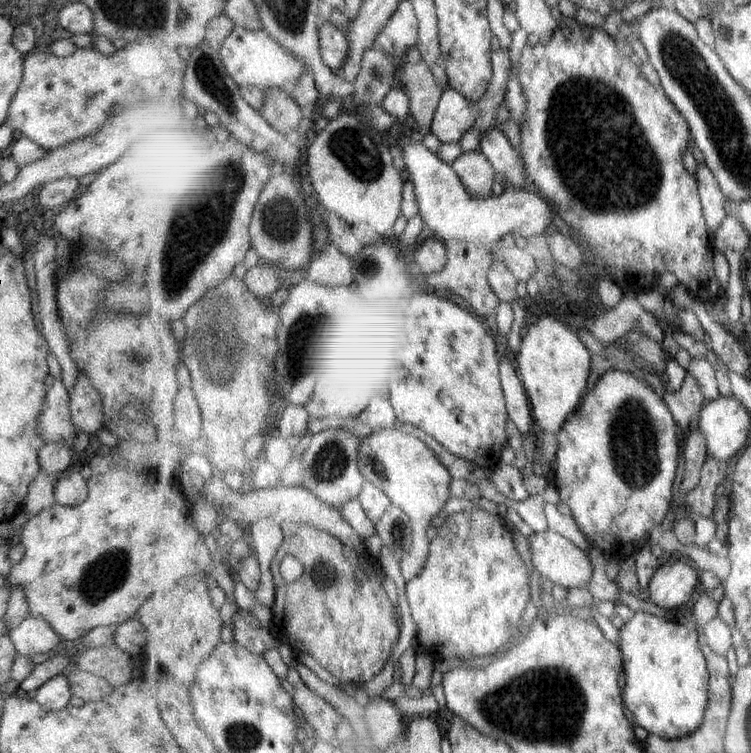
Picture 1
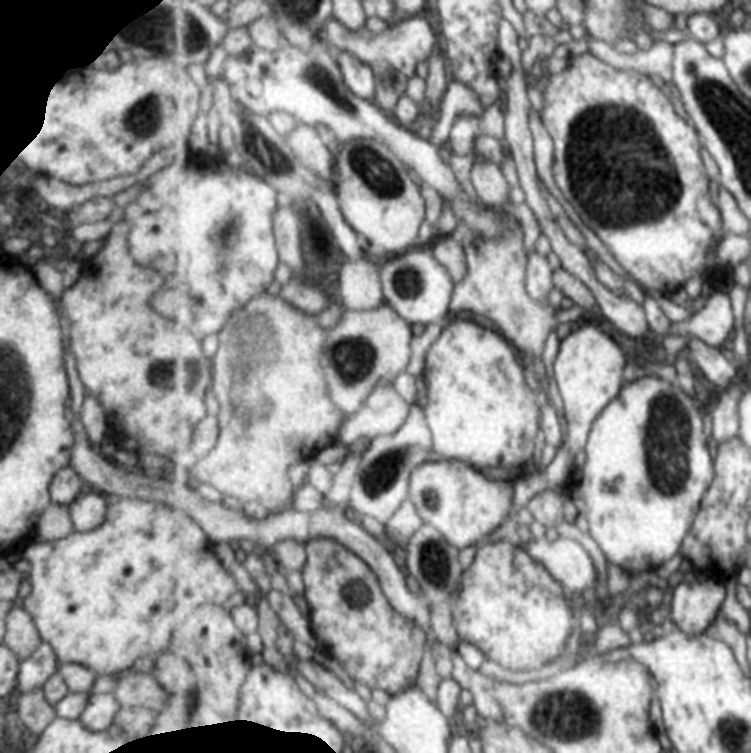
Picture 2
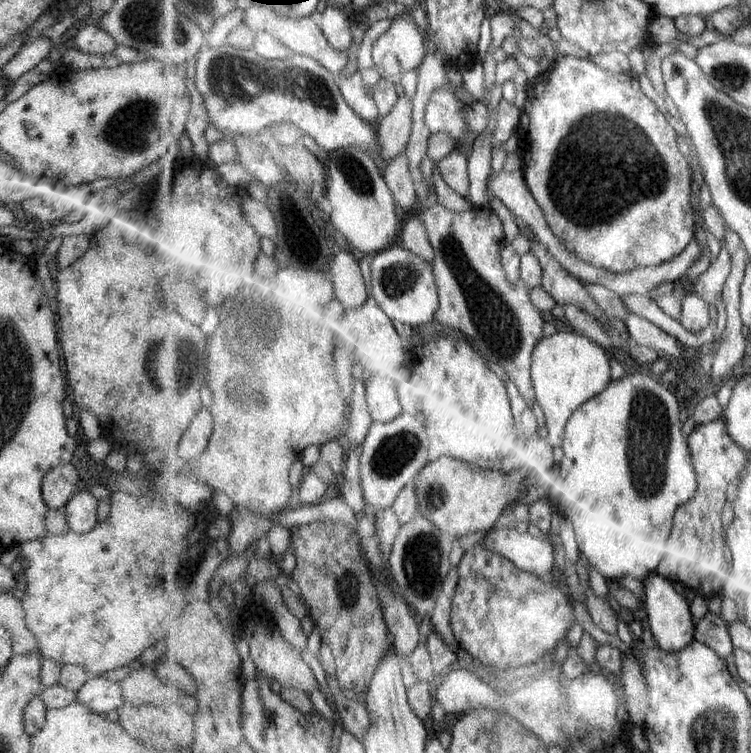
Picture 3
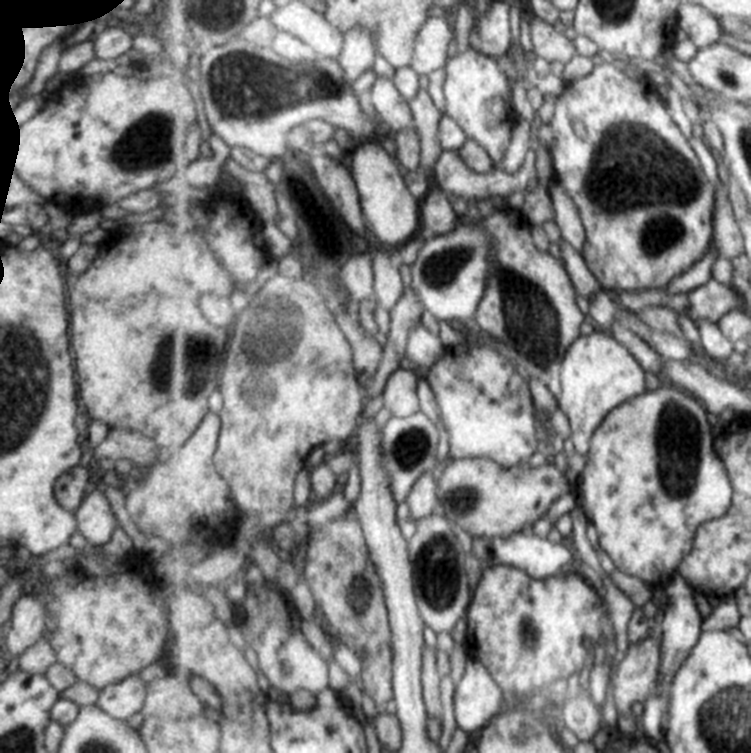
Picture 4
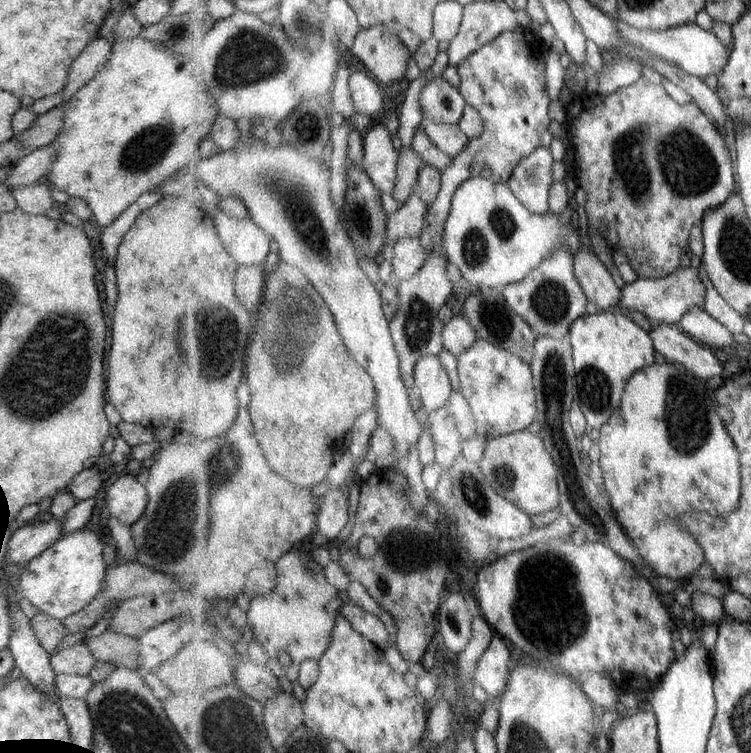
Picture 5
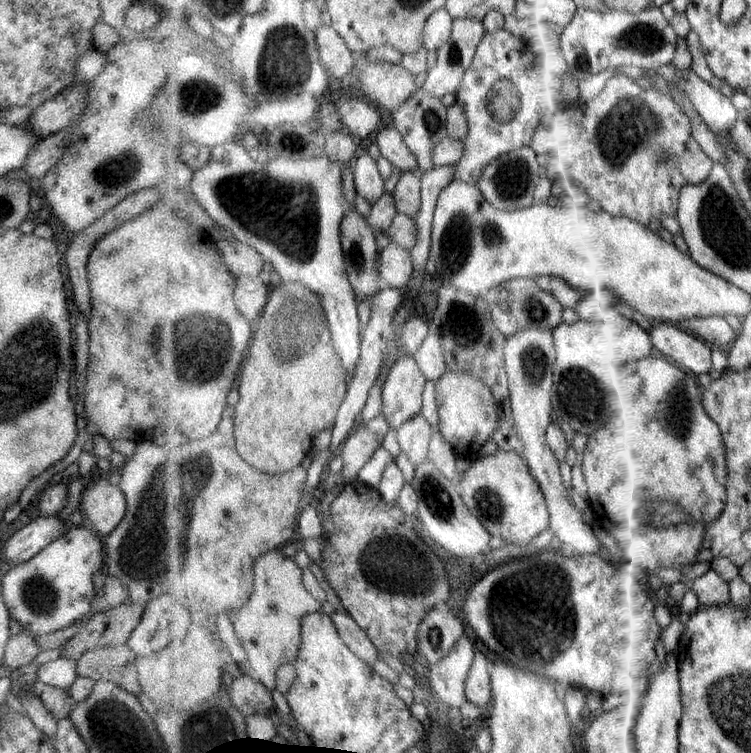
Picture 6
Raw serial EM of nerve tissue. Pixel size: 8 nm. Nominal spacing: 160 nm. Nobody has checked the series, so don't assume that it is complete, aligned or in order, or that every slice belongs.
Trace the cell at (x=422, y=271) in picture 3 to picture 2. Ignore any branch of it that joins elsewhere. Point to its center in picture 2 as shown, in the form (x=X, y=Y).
(x=421, y=289)

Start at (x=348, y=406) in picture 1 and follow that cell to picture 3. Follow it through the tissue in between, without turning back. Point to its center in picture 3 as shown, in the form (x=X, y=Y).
(x=385, y=406)

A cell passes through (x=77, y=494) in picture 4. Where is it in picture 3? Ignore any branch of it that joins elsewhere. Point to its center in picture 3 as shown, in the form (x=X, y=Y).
(x=58, y=486)

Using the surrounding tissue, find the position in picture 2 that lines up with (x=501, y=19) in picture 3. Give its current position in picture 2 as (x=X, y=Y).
(x=522, y=23)

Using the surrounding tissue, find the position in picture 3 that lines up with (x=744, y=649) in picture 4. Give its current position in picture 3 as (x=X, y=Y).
(x=730, y=661)

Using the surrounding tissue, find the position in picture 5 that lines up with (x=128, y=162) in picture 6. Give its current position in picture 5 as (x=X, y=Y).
(x=154, y=148)

